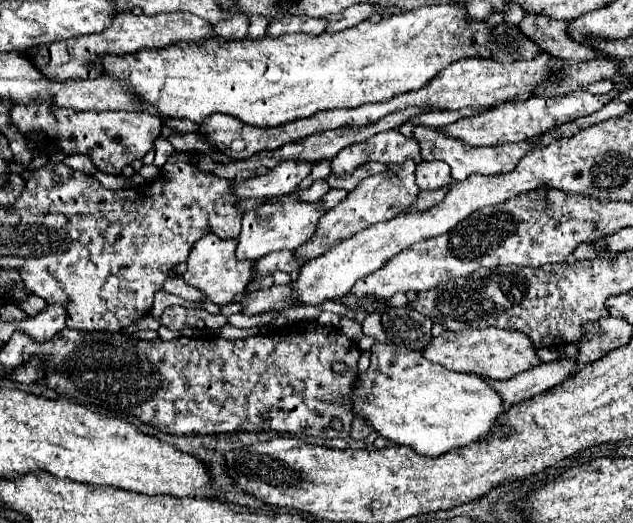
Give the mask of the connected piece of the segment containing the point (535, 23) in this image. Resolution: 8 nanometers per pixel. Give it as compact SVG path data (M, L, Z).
M526 17L520 23L520 31L530 41L534 41L540 49L546 49L546 53L560 59L590 61L604 55L594 47L580 45L578 41L570 41L570 37L566 35L564 21L550 21L548 17Z

